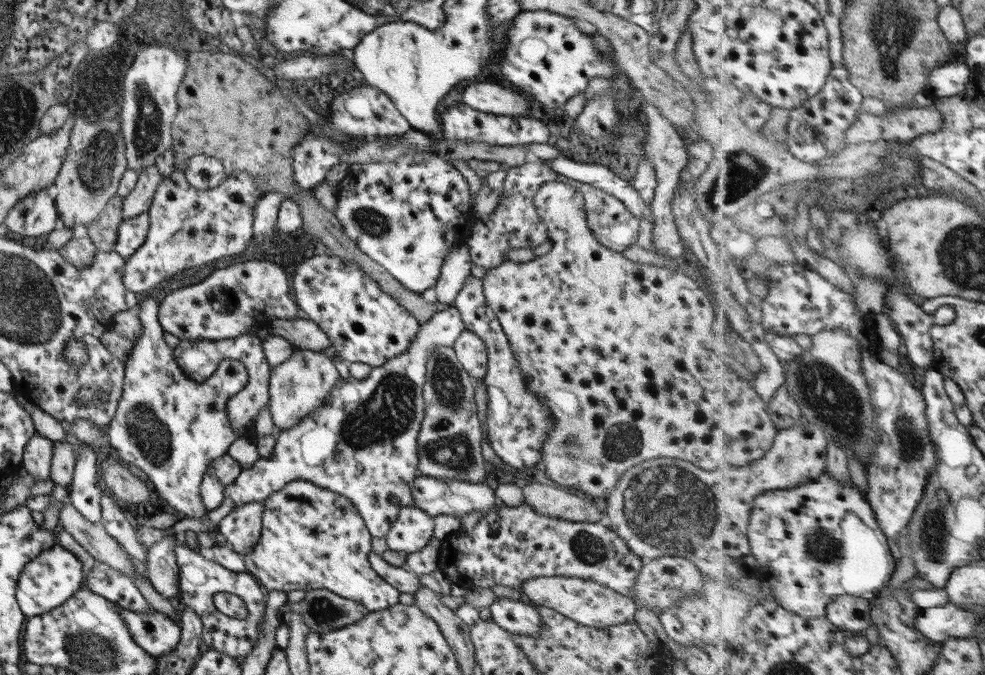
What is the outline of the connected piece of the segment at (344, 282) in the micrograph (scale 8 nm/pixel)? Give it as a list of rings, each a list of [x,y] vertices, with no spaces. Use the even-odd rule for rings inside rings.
[[[329,253],[314,255],[298,264],[295,272],[292,278],[292,292],[301,315],[313,320],[328,335],[331,352],[335,352],[340,359],[348,363],[362,362],[376,368],[390,358],[406,352],[416,338],[420,329],[418,319],[392,296],[382,292],[380,286],[364,274],[364,270],[356,262],[344,262],[342,258]]]

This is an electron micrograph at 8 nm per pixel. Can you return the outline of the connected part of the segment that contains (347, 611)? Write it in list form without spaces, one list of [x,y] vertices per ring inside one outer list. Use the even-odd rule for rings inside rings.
[[[328,589],[309,590],[304,596],[304,600],[296,603],[298,605],[298,613],[301,616],[305,626],[311,632],[326,633],[327,631],[338,630],[359,622],[366,617],[369,610],[366,606],[350,599],[338,596]]]

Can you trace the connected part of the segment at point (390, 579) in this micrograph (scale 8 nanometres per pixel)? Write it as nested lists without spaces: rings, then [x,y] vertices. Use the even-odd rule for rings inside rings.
[[[371,551],[368,554],[368,561],[372,569],[401,593],[408,592],[414,595],[423,586],[416,573],[408,571],[405,567],[387,564],[376,552]]]

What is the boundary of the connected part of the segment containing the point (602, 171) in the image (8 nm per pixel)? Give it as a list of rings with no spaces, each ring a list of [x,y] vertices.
[[[564,155],[544,161],[548,163],[548,167],[552,167],[554,171],[568,179],[590,184],[612,194],[621,200],[639,220],[654,222],[654,215],[651,214],[649,204],[643,201],[638,191],[608,168],[596,163],[577,162]]]

